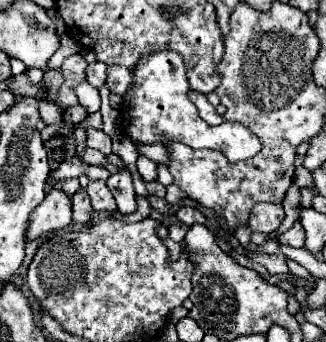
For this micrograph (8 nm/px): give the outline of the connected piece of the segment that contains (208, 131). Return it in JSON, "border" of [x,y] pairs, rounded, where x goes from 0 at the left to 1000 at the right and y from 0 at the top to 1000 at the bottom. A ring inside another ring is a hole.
{"border":[[[479,152],[442,170],[417,193],[417,246],[380,275],[374,310],[374,392],[405,415],[429,421],[479,421],[497,409],[546,409],[595,439],[650,433],[681,444],[712,480],[736,468],[761,468],[798,444],[798,409],[761,374],[724,357],[687,357],[675,368],[632,363],[607,316],[577,287],[577,228],[564,175],[540,152]]]}

